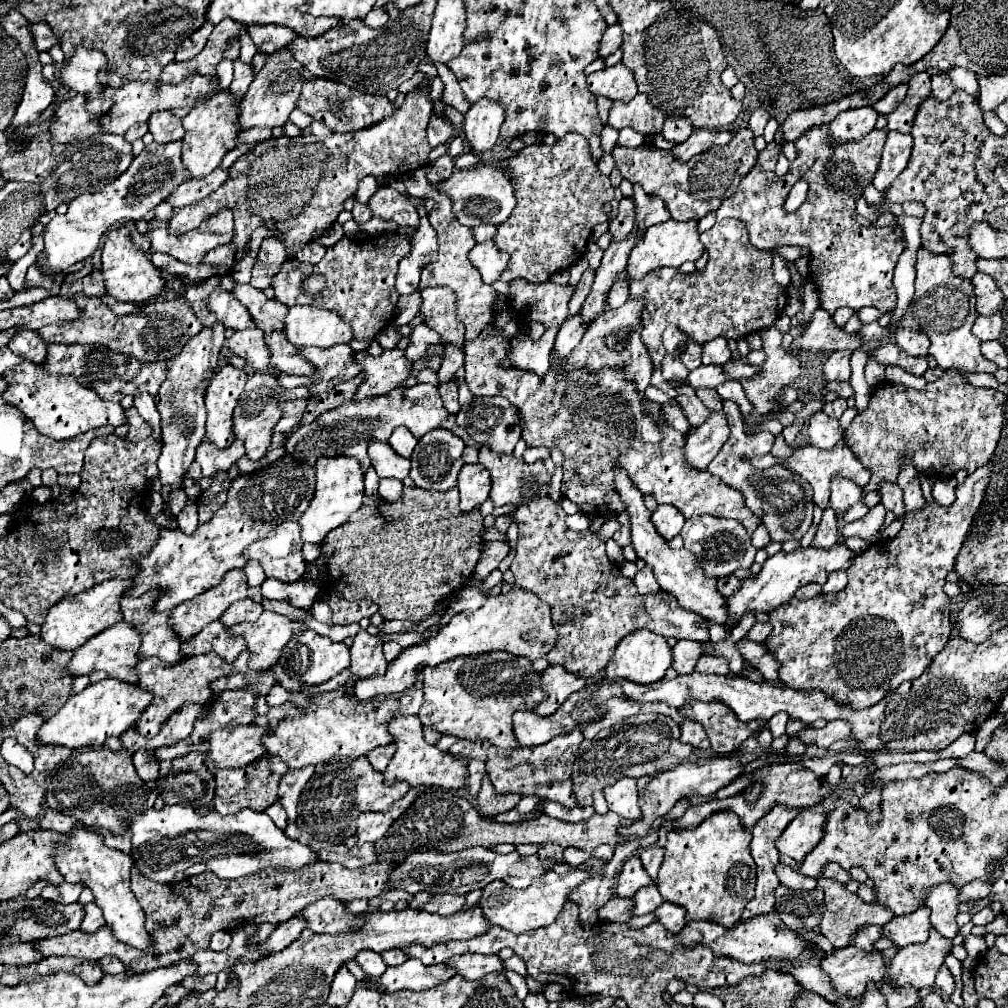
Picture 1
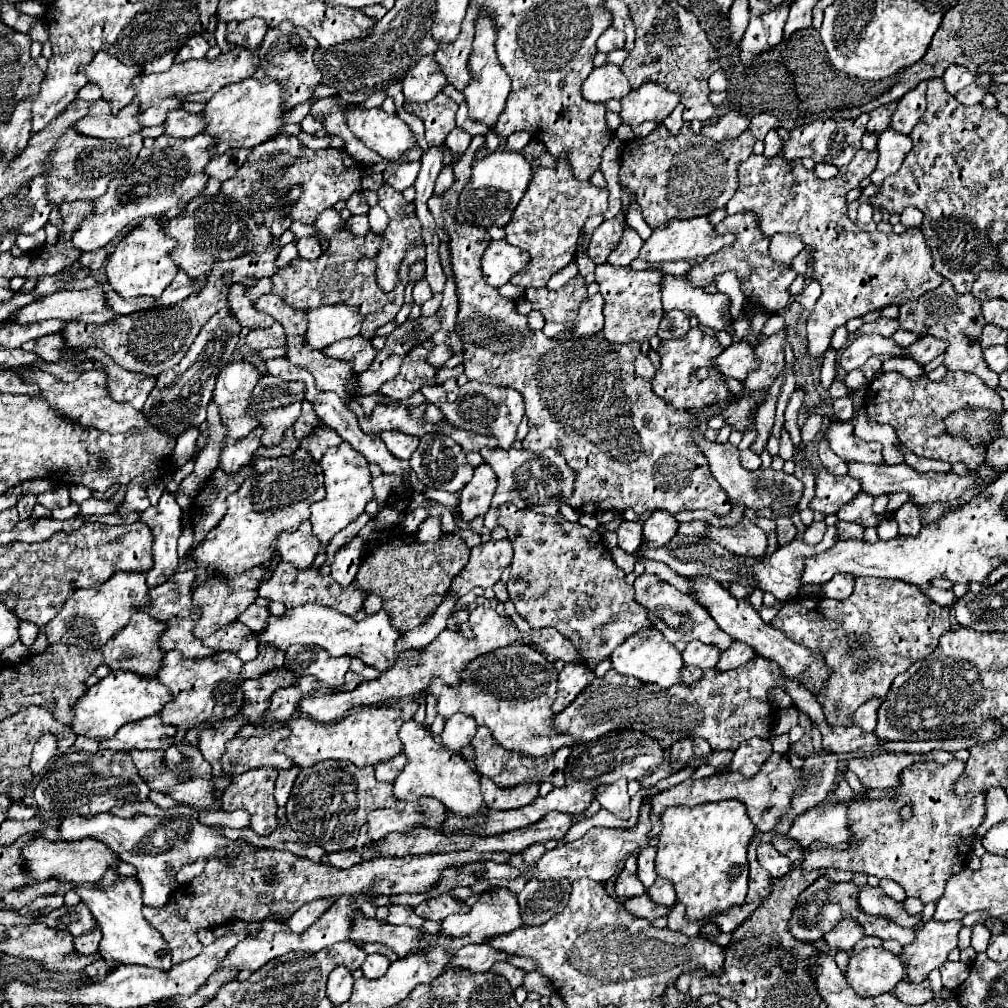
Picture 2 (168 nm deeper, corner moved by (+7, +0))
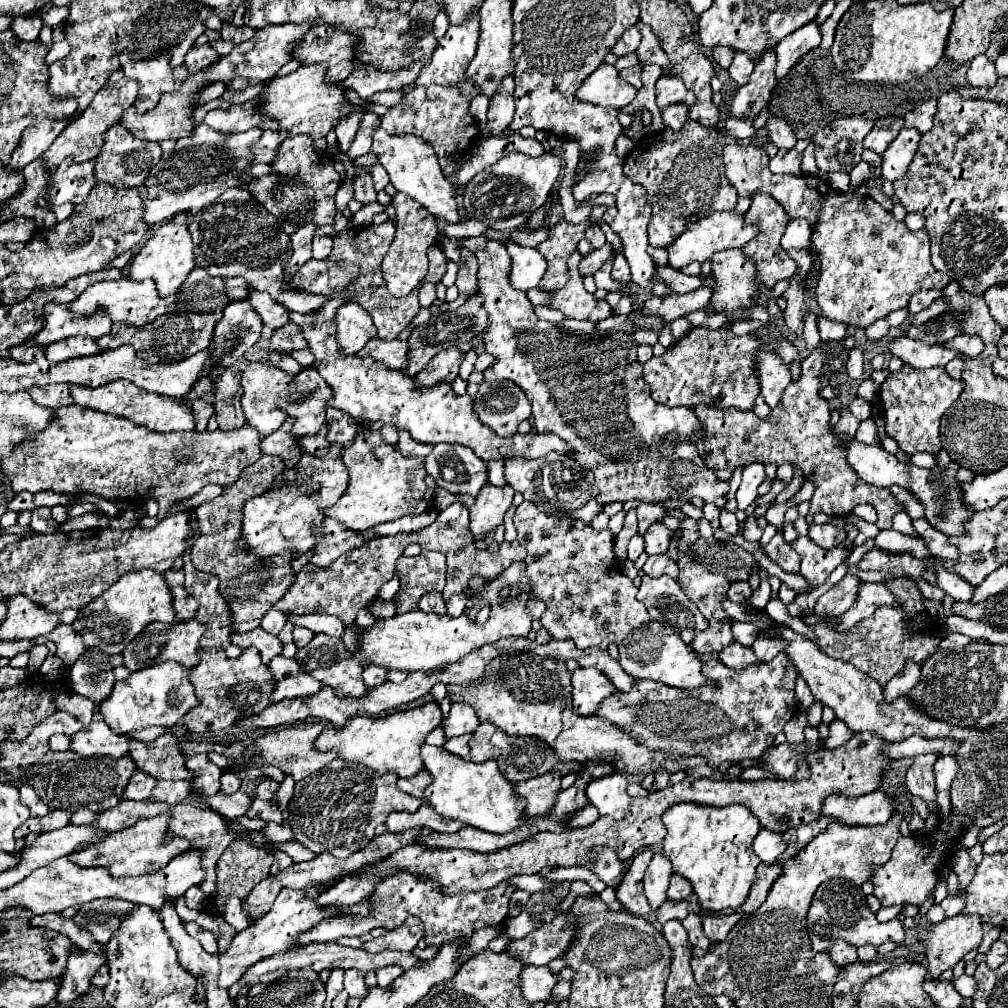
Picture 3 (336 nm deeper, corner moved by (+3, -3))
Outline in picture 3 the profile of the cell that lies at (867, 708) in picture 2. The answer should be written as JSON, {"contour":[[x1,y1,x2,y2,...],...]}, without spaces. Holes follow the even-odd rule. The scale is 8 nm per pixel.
{"contour":[[907,660,903,670,885,684,885,700,895,700,907,694,919,680,921,680,921,664,915,660]]}

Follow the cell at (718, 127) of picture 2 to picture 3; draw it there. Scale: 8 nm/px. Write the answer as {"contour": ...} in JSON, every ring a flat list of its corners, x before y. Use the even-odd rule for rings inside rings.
{"contour":[[769,50,763,60,755,66,749,82,741,86,733,98,731,114,743,116,747,114,749,120,755,120,755,116,761,112,761,108,767,106,773,88,777,84,775,78,775,50]]}

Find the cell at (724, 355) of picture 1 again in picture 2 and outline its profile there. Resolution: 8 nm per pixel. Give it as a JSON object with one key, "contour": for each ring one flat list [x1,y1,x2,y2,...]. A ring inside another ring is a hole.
{"contour":[[735,341,731,347,727,347,721,355,717,355,711,365,727,377,733,377,737,381,743,381,751,369,759,365,759,361,753,355,753,347,747,341]]}

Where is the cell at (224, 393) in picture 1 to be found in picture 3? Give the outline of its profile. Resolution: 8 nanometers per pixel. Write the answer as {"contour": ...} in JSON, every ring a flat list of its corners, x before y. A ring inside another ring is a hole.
{"contour":[[255,362,255,364,249,364,247,370,243,372,243,398,241,398,241,404,243,404,243,410,245,410,245,416,247,416,247,424,251,424,253,428,259,430,259,434,267,436,267,434,273,434,275,430,279,430,283,426,283,422,289,418,285,410,281,410,277,406,277,400,281,396,281,392,289,386,289,382,295,378,295,374,289,374,289,372,283,372,275,366,269,366,269,364,263,364,263,362]]}

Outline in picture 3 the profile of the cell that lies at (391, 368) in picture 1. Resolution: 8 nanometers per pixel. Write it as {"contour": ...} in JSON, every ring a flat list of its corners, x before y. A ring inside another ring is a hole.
{"contour":[[447,348,439,352,423,372,415,376,417,386,435,386,435,382,453,382,459,376,459,366,465,358,465,352,459,348]]}

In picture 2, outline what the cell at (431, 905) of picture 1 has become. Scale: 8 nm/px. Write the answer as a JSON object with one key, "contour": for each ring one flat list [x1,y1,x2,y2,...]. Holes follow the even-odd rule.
{"contour":[[391,905,387,921,393,925,411,925,411,927,421,927,425,923,425,919,421,919,411,905]]}

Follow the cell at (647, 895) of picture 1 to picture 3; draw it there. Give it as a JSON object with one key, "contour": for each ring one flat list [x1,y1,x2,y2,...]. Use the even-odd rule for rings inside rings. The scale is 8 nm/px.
{"contour":[[673,874,673,876,671,876,669,890,667,890,669,900,683,900,683,898,687,898,687,896,691,896,691,894,693,894,691,882,689,882,687,878,683,878,683,876]]}

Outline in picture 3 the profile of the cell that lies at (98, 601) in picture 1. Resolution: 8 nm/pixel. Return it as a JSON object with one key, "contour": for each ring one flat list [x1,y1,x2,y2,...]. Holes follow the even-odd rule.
{"contour":[[137,570,127,572,99,600,87,604,81,616,73,622,73,628,81,634,85,646,99,646,99,650,105,650,107,654,121,654,151,622,175,622,173,594,163,574,155,570]]}

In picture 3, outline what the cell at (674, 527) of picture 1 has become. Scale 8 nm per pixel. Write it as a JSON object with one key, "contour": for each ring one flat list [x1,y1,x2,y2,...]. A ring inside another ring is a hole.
{"contour":[[655,522,649,526,649,530,645,532,645,552,651,554,665,554,669,548,669,540,671,540,671,530,667,530,661,522]]}

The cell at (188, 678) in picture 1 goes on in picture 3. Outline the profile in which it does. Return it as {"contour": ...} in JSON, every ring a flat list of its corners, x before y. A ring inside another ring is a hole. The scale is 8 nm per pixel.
{"contour":[[205,648,199,650,199,658,199,666,191,670,191,682,199,694,199,706,183,716,189,732,207,734,225,730,235,724,235,718,257,714,271,704,275,680,271,678,269,668,261,662,261,654,257,648,247,648,239,658,233,660,227,658,219,648]]}

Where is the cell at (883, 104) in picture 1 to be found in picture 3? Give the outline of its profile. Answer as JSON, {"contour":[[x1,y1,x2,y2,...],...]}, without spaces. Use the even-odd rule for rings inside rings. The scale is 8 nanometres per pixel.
{"contour":[[881,118,875,122,873,130,863,140,863,148,869,148,883,156,887,146,897,138,899,130,903,128,903,118]]}

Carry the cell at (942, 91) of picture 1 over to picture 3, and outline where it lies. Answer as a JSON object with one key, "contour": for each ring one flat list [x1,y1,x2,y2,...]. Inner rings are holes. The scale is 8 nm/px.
{"contour":[[979,54,973,62,971,68,967,70,967,80,971,82,971,86,979,88,979,86,993,86,997,82,997,72,995,72,995,64,987,58,987,54]]}

